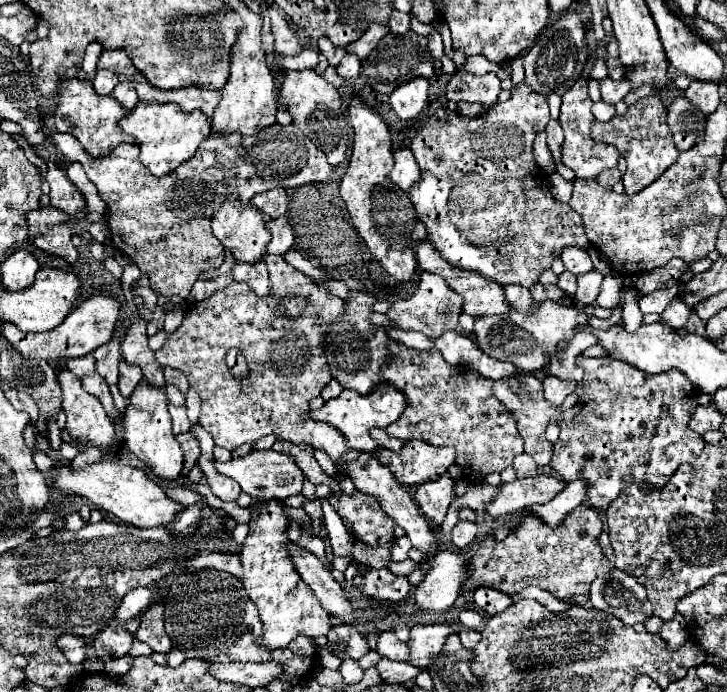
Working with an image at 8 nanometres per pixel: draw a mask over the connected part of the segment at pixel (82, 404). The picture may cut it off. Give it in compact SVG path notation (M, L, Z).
M57 368L55 372L63 390L63 412L67 414L65 430L73 438L89 440L93 446L111 448L115 444L115 428L99 398L85 392L81 380L69 368Z

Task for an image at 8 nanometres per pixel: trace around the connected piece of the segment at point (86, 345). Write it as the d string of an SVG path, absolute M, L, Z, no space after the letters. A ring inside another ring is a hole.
M95 292L95 294L87 296L85 300L81 300L65 316L65 320L49 332L29 334L29 332L17 330L17 326L13 326L9 322L3 324L1 332L9 340L13 350L17 350L25 358L39 358L39 360L47 360L47 362L55 362L61 358L79 358L79 356L95 352L99 346L103 346L111 340L115 322L119 318L119 310L121 310L121 304L109 292Z

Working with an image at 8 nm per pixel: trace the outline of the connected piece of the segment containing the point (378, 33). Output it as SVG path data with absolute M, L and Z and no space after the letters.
M373 22L373 26L369 26L369 30L367 30L359 40L355 40L351 46L347 46L345 50L357 54L359 58L367 58L369 52L377 46L377 42L379 42L385 34L389 34L389 26L383 26L383 24Z

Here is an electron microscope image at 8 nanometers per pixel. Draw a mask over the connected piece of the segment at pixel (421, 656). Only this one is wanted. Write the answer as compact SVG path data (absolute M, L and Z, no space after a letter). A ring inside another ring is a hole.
M427 624L427 626L415 626L411 630L411 664L415 666L429 666L431 660L441 652L441 646L445 644L445 638L453 634L453 626L443 624Z

